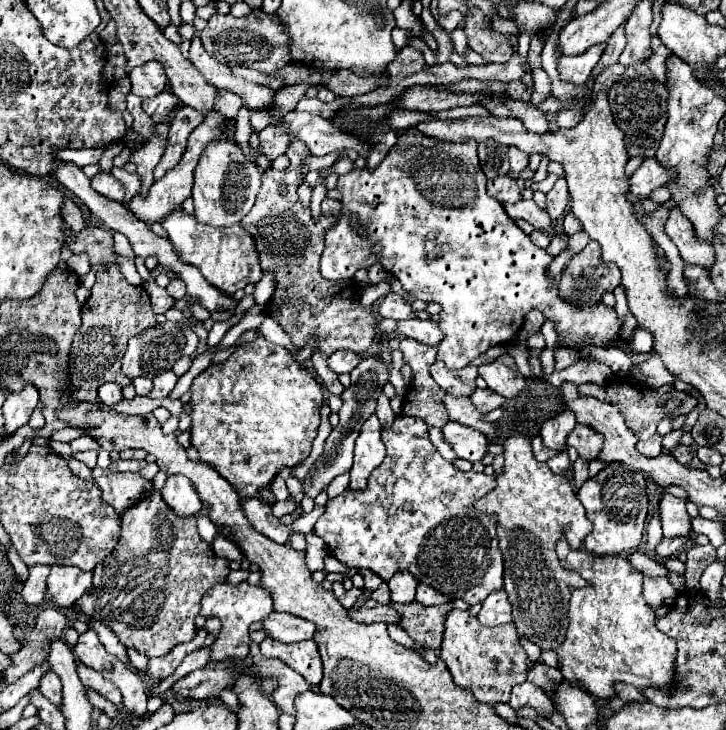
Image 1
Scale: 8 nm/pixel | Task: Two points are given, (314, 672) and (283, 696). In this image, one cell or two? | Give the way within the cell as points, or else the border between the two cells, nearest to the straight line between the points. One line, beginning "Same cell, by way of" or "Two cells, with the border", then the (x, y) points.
Two cells, with the border (259, 644), (263, 656), (284, 662), (287, 666), (293, 668), (295, 672), (301, 674), (309, 684), (318, 686)

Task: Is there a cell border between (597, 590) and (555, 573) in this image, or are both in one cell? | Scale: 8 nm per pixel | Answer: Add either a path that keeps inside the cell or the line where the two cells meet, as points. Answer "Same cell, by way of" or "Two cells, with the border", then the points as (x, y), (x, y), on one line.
Two cells, with the border (570, 600), (573, 590), (584, 588), (589, 585), (589, 582), (587, 582), (587, 579), (579, 576), (579, 574), (565, 570), (559, 562), (557, 554)

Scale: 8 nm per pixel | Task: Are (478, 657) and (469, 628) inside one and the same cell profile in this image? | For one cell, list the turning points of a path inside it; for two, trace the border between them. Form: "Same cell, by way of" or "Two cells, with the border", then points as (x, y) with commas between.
Same cell, by way of (471, 644)

